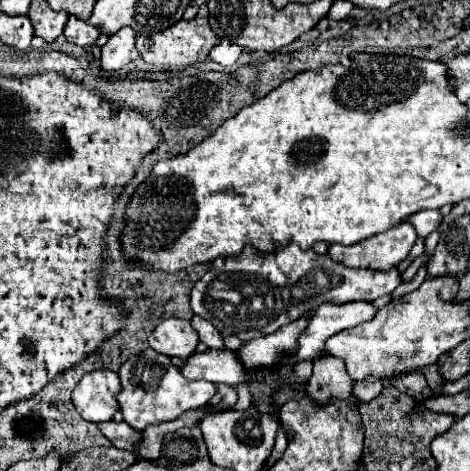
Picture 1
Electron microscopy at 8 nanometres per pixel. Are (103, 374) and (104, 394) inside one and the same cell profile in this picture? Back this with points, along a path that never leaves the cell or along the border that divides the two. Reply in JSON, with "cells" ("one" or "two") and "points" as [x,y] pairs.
{"cells":"one","points":[[103,384]]}

